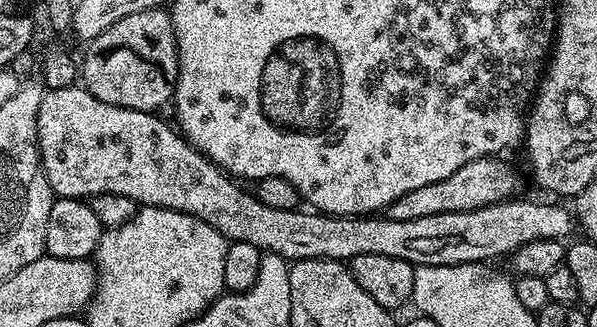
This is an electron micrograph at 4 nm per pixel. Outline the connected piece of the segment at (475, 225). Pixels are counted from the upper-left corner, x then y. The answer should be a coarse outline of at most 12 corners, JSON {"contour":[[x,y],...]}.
{"contour":[[81,85],[37,118],[54,196],[119,193],[287,261],[485,263],[575,215],[522,197],[415,221],[288,211],[151,111]]}

